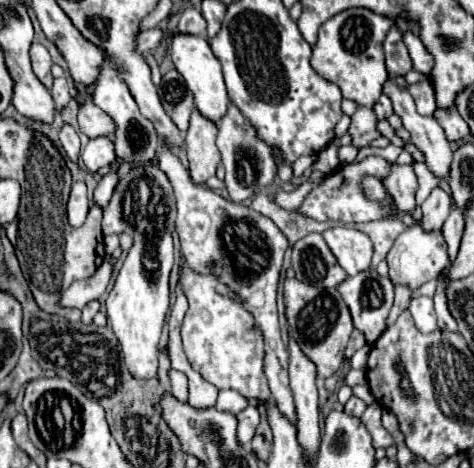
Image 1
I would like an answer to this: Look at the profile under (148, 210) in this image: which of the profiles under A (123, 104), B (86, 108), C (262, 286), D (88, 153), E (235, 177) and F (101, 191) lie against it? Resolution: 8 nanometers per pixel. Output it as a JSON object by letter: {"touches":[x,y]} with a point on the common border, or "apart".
{"A":{"touches":[141,163]},"B":"apart","C":{"touches":[173,193]},"D":"apart","E":"apart","F":{"touches":[112,195]}}

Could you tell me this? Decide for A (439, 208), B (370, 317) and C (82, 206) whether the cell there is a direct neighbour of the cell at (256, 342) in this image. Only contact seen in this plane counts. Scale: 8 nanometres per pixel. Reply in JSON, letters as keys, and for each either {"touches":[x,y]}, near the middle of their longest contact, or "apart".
{"A":"apart","B":"apart","C":"apart"}

